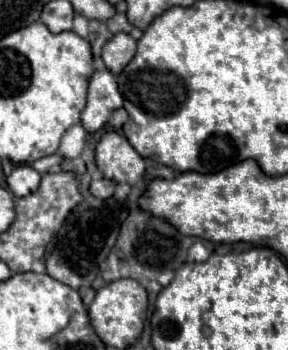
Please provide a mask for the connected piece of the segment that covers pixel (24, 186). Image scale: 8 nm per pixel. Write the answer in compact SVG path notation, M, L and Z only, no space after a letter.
M18 166L10 176L8 176L8 188L12 190L14 196L28 196L38 190L40 186L40 172L36 172L30 166Z

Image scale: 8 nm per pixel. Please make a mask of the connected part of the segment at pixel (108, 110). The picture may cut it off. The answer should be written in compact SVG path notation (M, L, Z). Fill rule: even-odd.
M108 70L94 72L88 86L88 104L80 118L82 128L90 134L102 130L116 108L122 108L122 96L118 92L116 78Z

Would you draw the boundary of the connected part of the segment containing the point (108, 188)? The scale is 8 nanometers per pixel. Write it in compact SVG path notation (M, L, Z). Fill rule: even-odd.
M102 178L102 180L96 180L96 182L90 184L90 194L100 198L100 200L106 200L114 194L114 188L116 188L116 182L110 182L110 180Z

